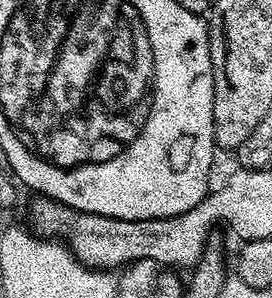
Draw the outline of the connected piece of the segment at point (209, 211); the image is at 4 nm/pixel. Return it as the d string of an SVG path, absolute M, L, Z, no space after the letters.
M225 182L220 184L214 191L207 193L206 197L191 210L164 219L112 219L107 216L77 212L73 208L56 203L50 197L38 196L34 200L32 204L33 223L31 222L33 229L42 236L57 236L64 239L70 251L87 268L114 270L132 261L152 260L166 268L186 268L185 270L190 270L198 264L200 254L206 248L207 238L215 229L213 227L218 222L226 226L230 225L230 212L226 212L226 208L230 208L230 192L226 192Z

